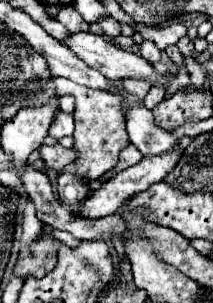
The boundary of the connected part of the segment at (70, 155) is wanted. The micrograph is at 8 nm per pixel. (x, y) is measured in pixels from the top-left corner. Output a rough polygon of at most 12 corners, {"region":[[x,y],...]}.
{"region":[[42,146],[48,168],[60,172],[76,160],[74,148]]}

